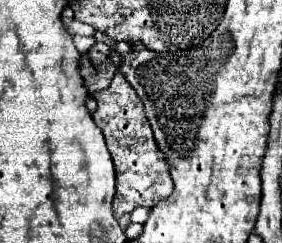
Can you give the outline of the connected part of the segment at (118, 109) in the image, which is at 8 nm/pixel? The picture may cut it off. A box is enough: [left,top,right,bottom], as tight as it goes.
[92,70,172,218]

